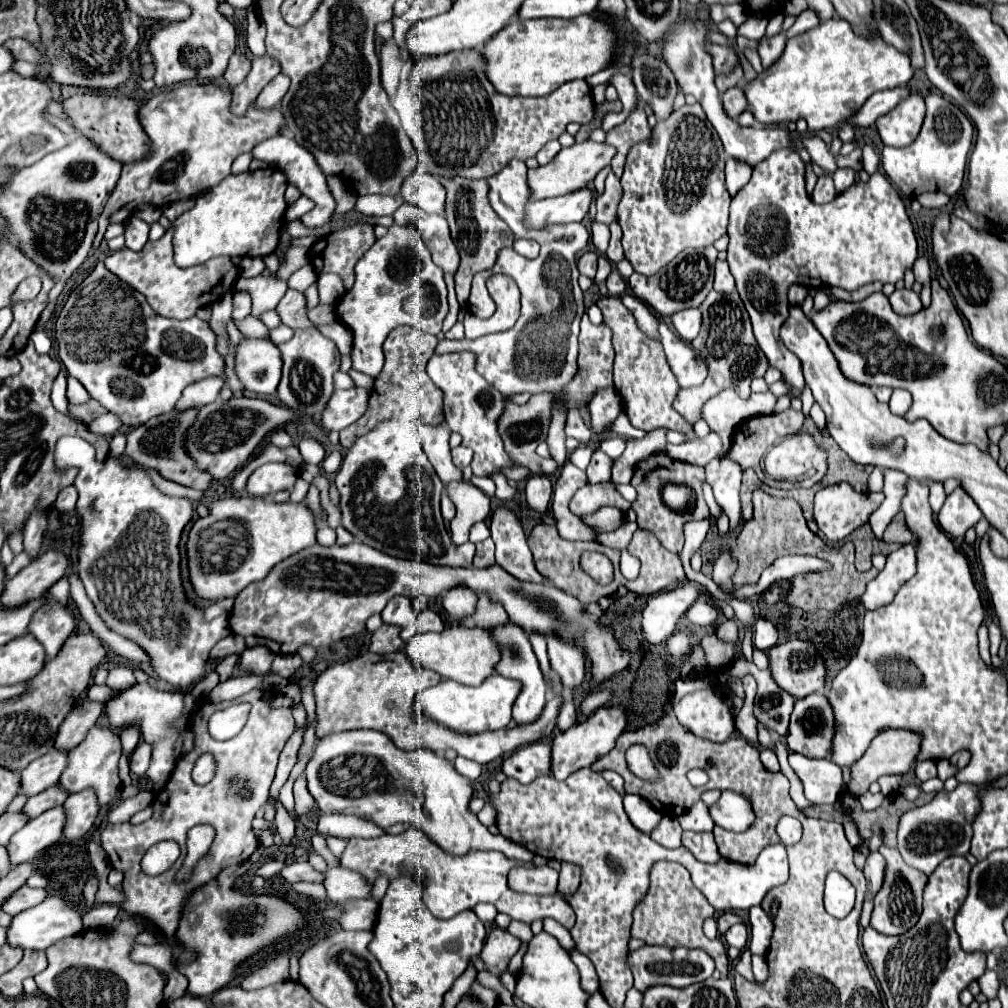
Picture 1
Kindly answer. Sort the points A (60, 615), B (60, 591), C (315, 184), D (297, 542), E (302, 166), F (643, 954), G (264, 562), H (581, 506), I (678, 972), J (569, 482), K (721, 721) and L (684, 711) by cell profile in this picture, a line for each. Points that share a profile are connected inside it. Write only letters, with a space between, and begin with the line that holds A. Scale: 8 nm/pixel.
A
B
C E
D G
F I
H
J
K L

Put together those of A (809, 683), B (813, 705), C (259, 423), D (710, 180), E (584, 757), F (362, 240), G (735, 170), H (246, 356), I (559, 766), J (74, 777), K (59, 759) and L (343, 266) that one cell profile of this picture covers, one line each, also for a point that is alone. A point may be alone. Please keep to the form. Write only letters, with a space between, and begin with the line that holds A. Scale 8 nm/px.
A
B
C
D
E I
F L
G
H
J
K

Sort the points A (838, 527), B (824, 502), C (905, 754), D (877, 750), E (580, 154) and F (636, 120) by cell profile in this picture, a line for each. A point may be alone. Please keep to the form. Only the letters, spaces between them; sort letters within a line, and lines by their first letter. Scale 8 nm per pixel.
A B
C D
E
F

